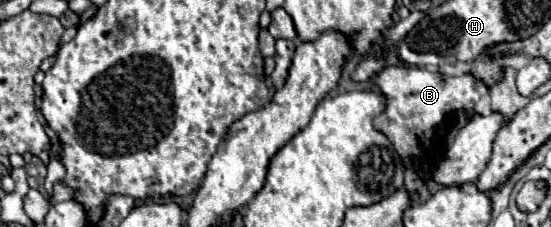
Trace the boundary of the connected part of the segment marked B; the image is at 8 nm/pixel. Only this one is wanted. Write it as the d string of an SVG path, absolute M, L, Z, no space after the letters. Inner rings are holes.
M386 66L376 76L376 88L386 96L388 104L386 110L374 120L374 126L390 138L404 164L410 164L432 150L434 136L448 112L460 108L470 110L488 92L488 86L484 86L472 74L446 76L414 66Z

